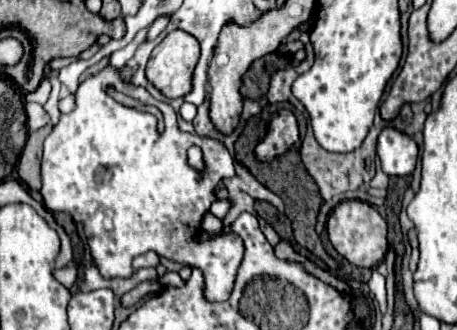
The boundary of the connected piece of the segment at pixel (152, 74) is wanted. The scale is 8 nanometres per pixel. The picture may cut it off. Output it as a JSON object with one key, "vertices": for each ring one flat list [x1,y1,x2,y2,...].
{"vertices":[[184,30,170,32,152,52,148,66,146,66,146,78,166,96,166,98,178,98,186,96,192,90,192,74,194,66,200,58,200,46,198,40,192,34,186,34]]}

